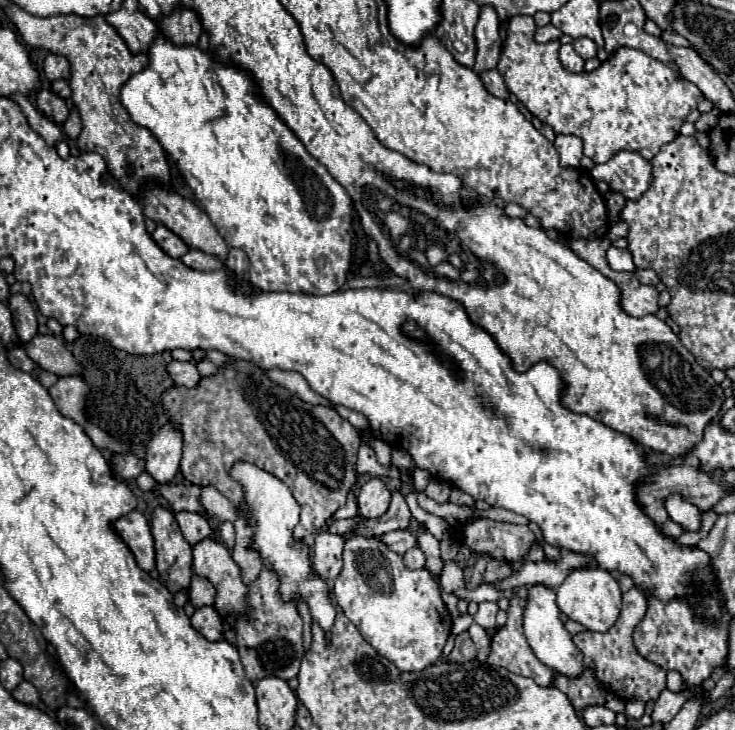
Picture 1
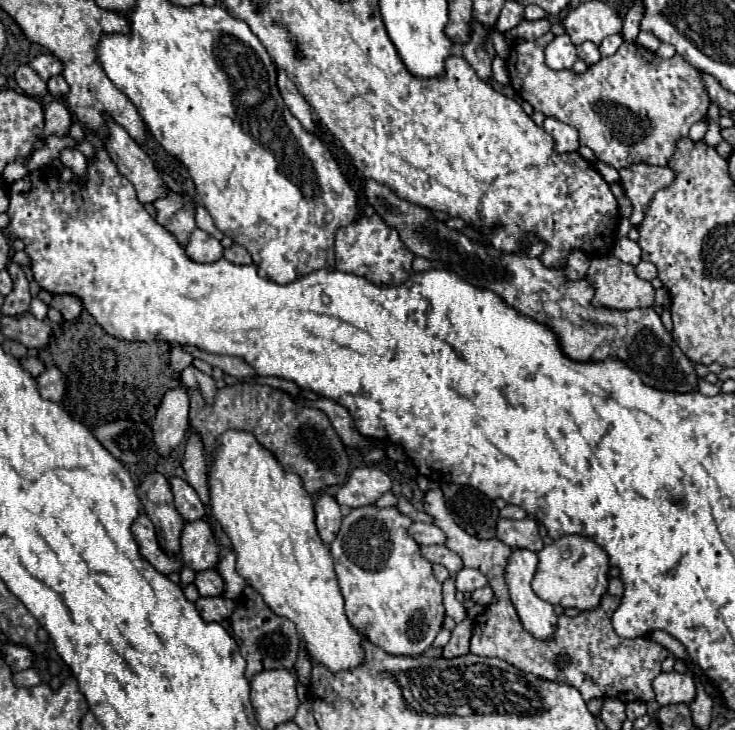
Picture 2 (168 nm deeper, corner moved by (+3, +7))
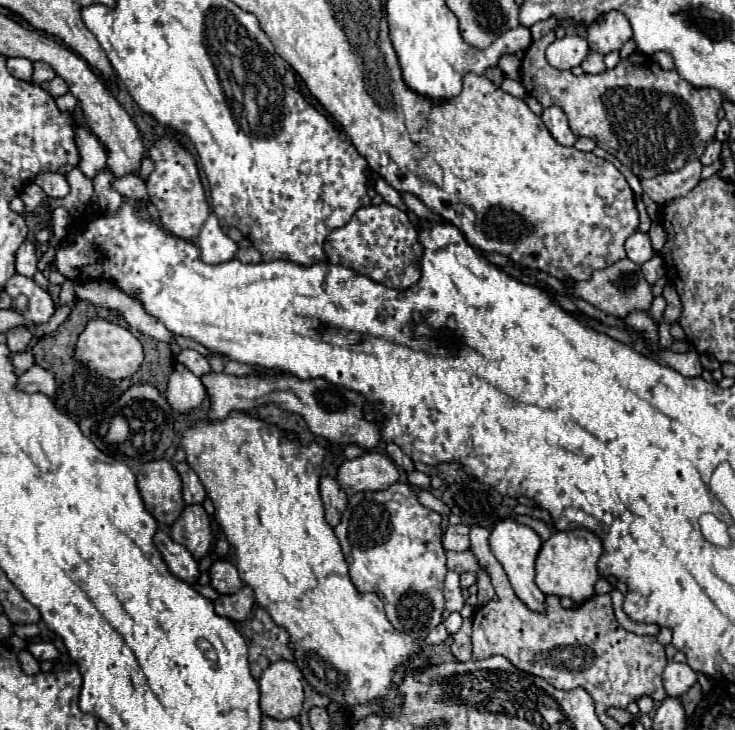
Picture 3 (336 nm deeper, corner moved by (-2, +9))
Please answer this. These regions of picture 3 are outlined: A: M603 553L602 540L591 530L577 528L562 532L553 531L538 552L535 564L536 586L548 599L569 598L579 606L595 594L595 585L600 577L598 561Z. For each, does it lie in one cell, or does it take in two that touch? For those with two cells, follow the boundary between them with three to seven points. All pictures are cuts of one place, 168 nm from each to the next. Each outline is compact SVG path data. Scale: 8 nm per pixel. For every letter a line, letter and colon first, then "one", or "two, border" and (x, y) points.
A: one

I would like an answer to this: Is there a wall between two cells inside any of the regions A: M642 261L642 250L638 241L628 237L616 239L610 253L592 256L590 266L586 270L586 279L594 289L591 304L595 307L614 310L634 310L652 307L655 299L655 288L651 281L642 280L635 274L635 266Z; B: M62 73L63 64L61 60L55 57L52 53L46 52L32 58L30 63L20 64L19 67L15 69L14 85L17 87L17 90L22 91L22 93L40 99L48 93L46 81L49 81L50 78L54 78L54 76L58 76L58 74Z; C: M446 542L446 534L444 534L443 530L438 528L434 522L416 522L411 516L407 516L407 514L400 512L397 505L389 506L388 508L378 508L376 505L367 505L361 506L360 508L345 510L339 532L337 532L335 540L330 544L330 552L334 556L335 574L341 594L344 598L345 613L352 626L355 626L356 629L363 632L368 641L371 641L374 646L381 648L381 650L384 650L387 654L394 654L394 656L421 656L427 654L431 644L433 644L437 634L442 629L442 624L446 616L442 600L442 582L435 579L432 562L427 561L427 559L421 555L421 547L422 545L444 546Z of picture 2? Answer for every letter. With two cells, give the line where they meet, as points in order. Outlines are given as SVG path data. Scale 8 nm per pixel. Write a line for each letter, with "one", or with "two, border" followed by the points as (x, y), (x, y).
A: two, border (609, 253), (622, 261), (634, 266)
B: two, border (28, 63), (36, 73), (45, 81)
C: two, border (414, 521), (407, 531), (421, 545)

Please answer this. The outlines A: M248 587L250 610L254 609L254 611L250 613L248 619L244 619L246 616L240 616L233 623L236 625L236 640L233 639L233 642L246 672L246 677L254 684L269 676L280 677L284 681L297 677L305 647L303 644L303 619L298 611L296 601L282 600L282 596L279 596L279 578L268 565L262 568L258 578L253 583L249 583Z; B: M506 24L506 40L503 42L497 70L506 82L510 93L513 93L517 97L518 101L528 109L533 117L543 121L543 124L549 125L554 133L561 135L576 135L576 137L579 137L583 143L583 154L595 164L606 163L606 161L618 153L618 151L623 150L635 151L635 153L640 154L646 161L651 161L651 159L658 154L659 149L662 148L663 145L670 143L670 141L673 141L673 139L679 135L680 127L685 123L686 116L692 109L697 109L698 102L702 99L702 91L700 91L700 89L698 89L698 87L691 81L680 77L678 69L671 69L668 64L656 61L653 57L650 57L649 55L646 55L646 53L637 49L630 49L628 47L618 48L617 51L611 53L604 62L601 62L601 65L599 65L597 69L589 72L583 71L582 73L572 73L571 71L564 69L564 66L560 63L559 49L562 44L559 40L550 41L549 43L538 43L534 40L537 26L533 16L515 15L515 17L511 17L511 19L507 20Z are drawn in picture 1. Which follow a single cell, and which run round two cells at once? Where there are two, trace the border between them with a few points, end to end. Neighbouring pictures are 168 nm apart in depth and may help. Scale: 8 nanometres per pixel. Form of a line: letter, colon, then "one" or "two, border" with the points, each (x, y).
A: one
B: one

